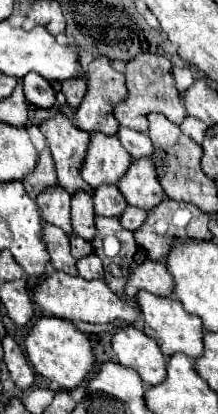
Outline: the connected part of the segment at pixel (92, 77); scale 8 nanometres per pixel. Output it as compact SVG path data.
M99 57L95 59L89 69L89 83L87 83L87 93L85 93L85 99L83 103L79 105L79 109L75 111L75 125L87 133L105 133L105 135L117 135L119 131L119 123L117 119L113 117L113 109L115 105L119 105L121 101L127 99L127 87L125 87L125 77L123 73L115 71L111 67L111 61L107 57Z

